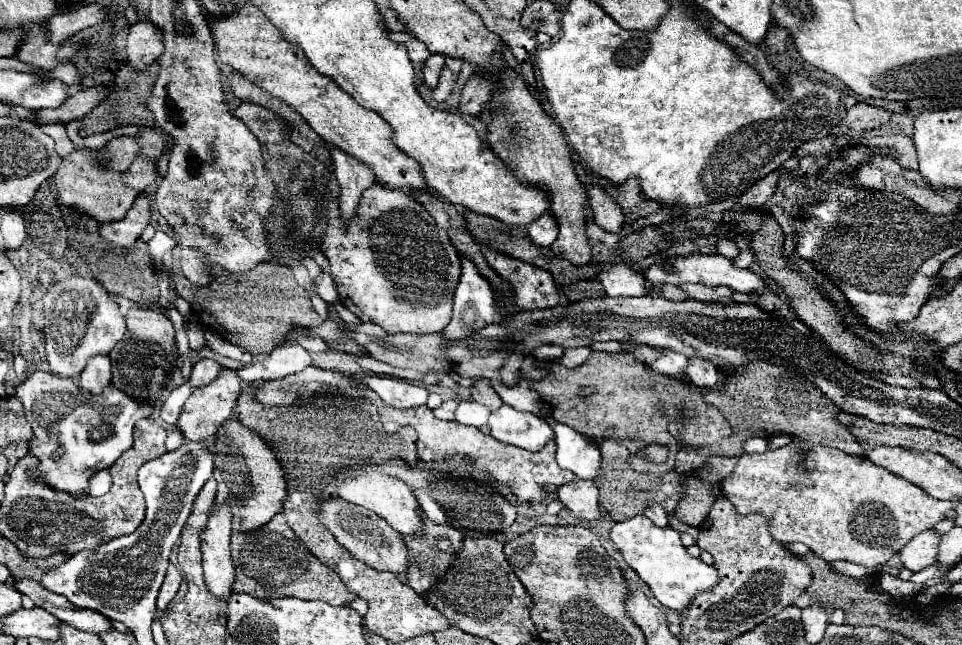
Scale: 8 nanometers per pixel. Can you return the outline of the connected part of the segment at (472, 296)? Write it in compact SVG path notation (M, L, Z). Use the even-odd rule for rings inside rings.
M461 256L461 278L455 290L453 318L443 330L447 340L467 338L495 320L495 294L487 278L483 278L475 264Z

